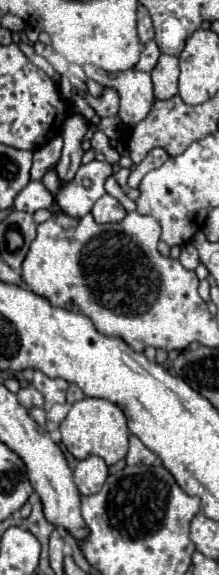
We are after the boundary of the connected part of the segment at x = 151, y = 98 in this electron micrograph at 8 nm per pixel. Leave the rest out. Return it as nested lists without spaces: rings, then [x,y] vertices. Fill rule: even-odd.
[[[85,64],[83,70],[87,78],[95,80],[97,84],[113,86],[119,90],[119,96],[121,96],[119,118],[127,126],[135,126],[149,114],[155,102],[155,94],[153,94],[151,76],[147,72],[127,70],[119,74],[109,74],[109,72],[103,72],[101,68],[95,68],[93,64]]]

